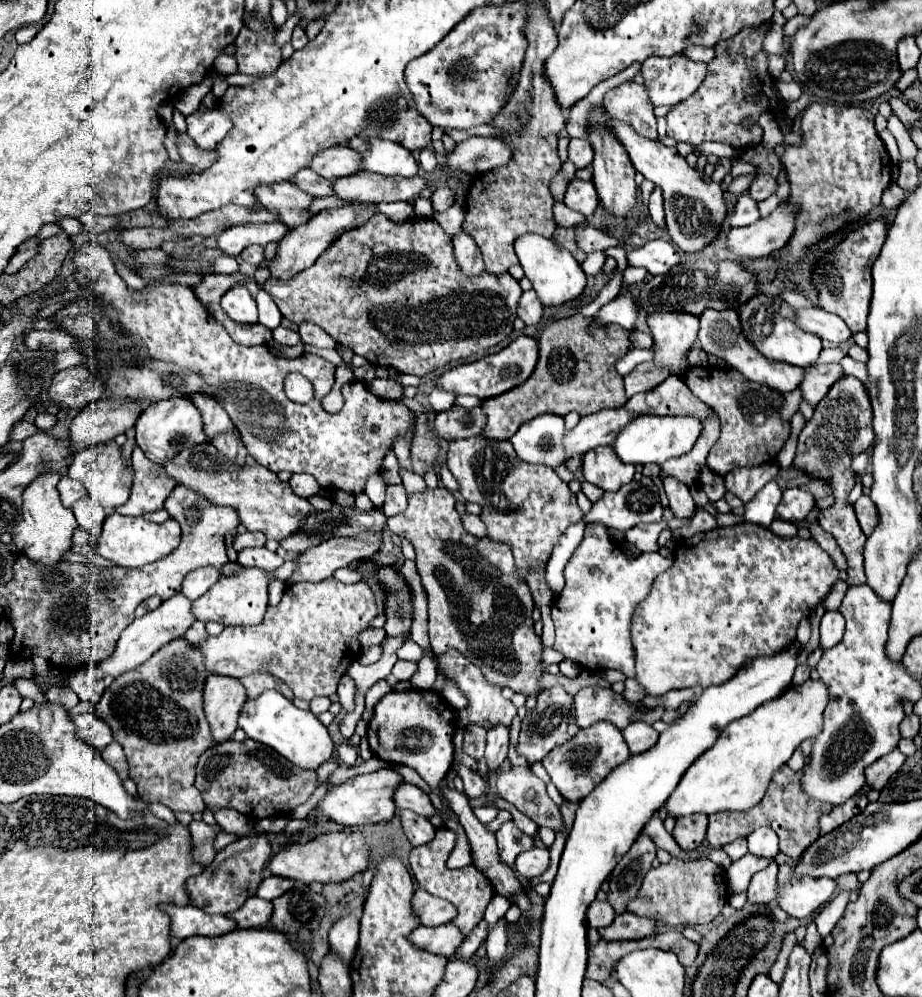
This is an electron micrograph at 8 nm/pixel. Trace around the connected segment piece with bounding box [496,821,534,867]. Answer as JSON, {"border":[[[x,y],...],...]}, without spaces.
{"border":[[[508,821],[506,825],[502,825],[498,829],[498,833],[496,833],[500,857],[510,867],[514,867],[514,859],[516,859],[518,853],[528,851],[528,849],[534,847],[532,837],[516,837],[516,835],[522,835],[522,833],[516,833],[516,825],[512,821]]]}

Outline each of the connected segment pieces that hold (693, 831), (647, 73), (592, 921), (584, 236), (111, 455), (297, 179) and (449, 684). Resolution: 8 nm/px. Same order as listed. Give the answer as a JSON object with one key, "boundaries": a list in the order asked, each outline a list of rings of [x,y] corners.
{"boundaries":[[[[694,813],[690,817],[678,817],[674,825],[674,839],[682,849],[696,849],[706,837],[708,817],[704,813]]],[[[684,55],[650,57],[640,65],[648,99],[654,107],[678,105],[690,97],[704,81],[706,65],[694,63]]],[[[592,901],[586,917],[588,917],[588,925],[600,929],[600,927],[608,927],[616,915],[614,915],[614,909],[608,901]]],[[[586,221],[574,225],[574,229],[576,229],[576,245],[578,245],[578,249],[584,251],[584,253],[604,251],[604,249],[608,249],[608,247],[618,245],[618,239],[616,239],[616,237],[608,237],[606,233],[602,233],[600,229],[588,225]]],[[[110,441],[108,445],[92,445],[90,449],[84,449],[80,453],[76,453],[68,475],[72,479],[78,479],[82,483],[86,483],[88,495],[98,499],[102,507],[116,507],[126,503],[128,495],[130,495],[130,487],[132,487],[132,467],[130,463],[126,463],[126,459],[122,457],[122,447],[116,445],[116,441]]],[[[302,169],[292,177],[292,183],[296,183],[302,191],[314,195],[314,197],[328,197],[332,195],[332,181],[320,177],[312,169]]],[[[446,681],[446,685],[442,685],[442,697],[458,711],[466,707],[466,697],[462,697],[462,691],[458,689],[458,685],[454,685],[454,681]]]]}

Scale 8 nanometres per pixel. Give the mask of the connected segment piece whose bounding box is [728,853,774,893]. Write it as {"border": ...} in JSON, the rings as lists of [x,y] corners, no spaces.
{"border":[[[748,853],[746,857],[742,857],[738,861],[732,861],[732,865],[728,869],[728,881],[732,885],[732,893],[746,891],[752,875],[758,873],[758,871],[762,871],[766,865],[770,865],[770,861],[774,861],[774,859],[754,857],[752,853]]]}

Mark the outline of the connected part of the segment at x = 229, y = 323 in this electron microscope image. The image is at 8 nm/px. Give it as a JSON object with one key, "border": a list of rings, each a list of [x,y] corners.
{"border":[[[216,303],[216,305],[210,305],[208,309],[214,319],[218,323],[224,325],[224,329],[230,333],[230,337],[236,341],[236,343],[242,343],[242,345],[266,345],[270,339],[272,339],[272,331],[266,329],[264,325],[240,325],[236,321],[232,321],[224,311],[222,307]]]}

